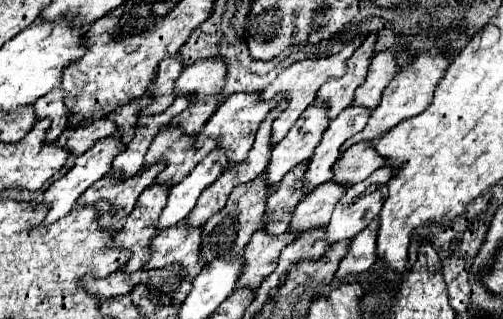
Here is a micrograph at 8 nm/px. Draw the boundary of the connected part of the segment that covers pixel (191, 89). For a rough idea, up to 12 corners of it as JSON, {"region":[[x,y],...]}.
{"region":[[221,56],[187,66],[175,90],[191,104],[171,126],[199,134],[217,110],[227,66]]}

